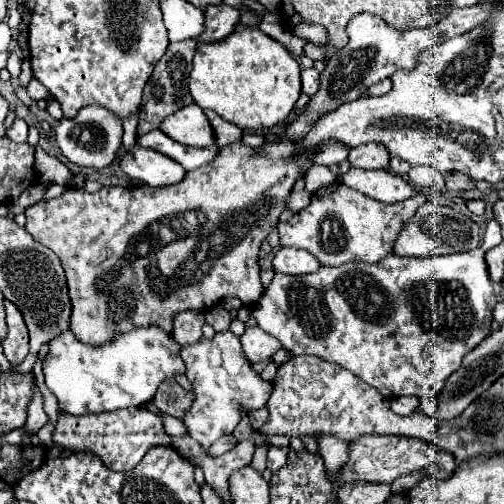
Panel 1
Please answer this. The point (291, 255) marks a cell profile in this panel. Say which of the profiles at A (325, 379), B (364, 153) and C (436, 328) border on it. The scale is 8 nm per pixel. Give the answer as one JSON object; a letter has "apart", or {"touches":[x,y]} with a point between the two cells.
{"A":"apart","B":"apart","C":{"touches":[299,274]}}

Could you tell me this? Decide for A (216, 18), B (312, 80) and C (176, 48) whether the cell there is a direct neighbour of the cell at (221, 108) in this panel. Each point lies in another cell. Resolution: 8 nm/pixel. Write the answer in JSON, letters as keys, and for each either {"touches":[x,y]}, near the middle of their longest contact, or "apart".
{"A":{"touches":[219,39]},"B":{"touches":[300,79]},"C":{"touches":[189,73]}}

